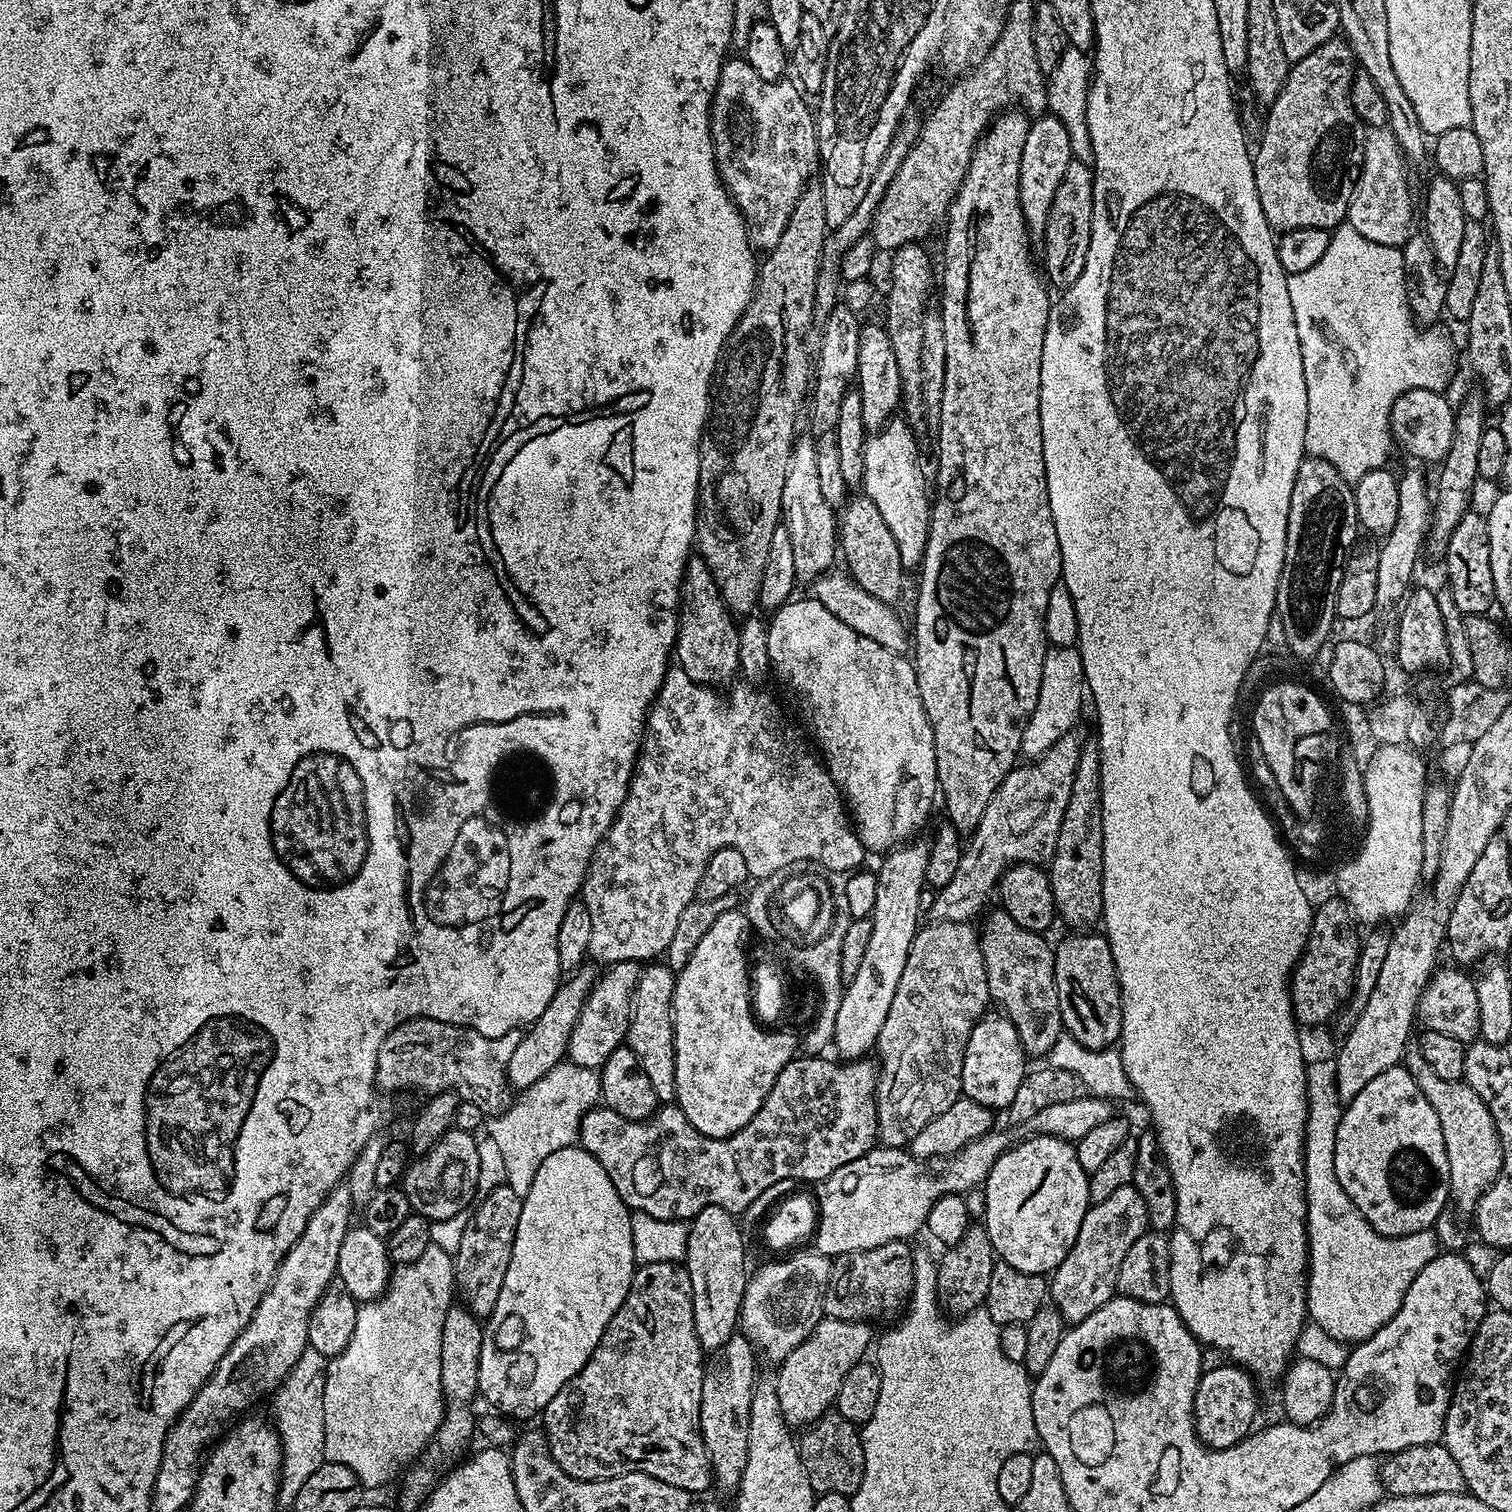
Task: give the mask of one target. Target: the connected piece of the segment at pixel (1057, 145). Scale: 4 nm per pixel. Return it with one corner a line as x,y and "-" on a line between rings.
1040,114
1035,117
1028,125
1026,142
1022,146
1022,166
1018,172
1020,182
1020,205
1024,211
1024,220
1028,223
1028,231
1033,237
1043,237
1046,230
1046,218
1050,206
1054,202
1054,194
1058,194
1058,186
1062,178
1066,175
1066,166
1074,159
1070,150
1070,134
1066,134
1066,126
1057,116
1051,114

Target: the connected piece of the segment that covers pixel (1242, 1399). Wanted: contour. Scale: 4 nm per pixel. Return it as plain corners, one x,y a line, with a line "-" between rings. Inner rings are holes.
1231,1362
1218,1366
1218,1370
1203,1373
1194,1394
1196,1436
1207,1448
1229,1448
1239,1444
1253,1431
1260,1400
1256,1397
1257,1381
1251,1372

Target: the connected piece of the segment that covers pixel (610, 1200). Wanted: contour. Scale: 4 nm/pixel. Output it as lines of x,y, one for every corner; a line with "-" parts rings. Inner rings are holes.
579,1146
566,1149
555,1150
542,1166
538,1169
538,1174
534,1175
533,1185
522,1200
522,1214
519,1215
517,1234
514,1236
513,1256
506,1269
506,1276
502,1281
502,1290
498,1293
498,1302
494,1305
494,1310
489,1314
484,1324
484,1337
482,1338
482,1358
478,1362
478,1382
480,1383
479,1395
485,1396
489,1400
491,1407
495,1411
511,1418
513,1421
528,1420
531,1416
539,1417
544,1408
586,1366
590,1354
594,1354
594,1346
602,1338
606,1326
610,1326
610,1318
618,1314
626,1294
630,1290
632,1275
637,1270
636,1255
634,1254
634,1242
630,1238
630,1222
632,1212
624,1199
614,1190
614,1182
610,1182
610,1174
602,1170
602,1162
594,1158

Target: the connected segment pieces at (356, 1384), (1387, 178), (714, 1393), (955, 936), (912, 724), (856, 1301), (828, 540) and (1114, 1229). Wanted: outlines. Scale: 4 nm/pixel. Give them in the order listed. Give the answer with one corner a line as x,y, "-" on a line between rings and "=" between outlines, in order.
431,1243
428,1245
428,1249
425,1250
424,1253
415,1260
415,1262
399,1265
399,1267
393,1271
392,1277
388,1279
387,1290
384,1291
377,1300
369,1300
359,1305
358,1318
354,1322
354,1338
350,1338
350,1346
346,1346
346,1350
342,1350
342,1354
338,1354
337,1356
329,1359
328,1373
326,1374
326,1386
324,1387
324,1393
322,1394
322,1410
326,1410
326,1446
324,1447
324,1458
327,1463
341,1464
350,1470
354,1470
354,1474
360,1480
361,1485
363,1485
365,1489
382,1487
396,1471
399,1473
405,1466
411,1465
413,1461
415,1461
417,1457
423,1453
424,1449
427,1448
428,1443
432,1441
432,1435
438,1430
438,1426
444,1420
444,1391
442,1390
442,1322
446,1322
446,1310
451,1307
454,1302
454,1300
452,1300
452,1288
454,1290
457,1287
453,1257
453,1253
442,1250
438,1244
=
1387,126
1371,129
1364,138
1364,165
1360,171
1358,182
1354,186
1354,194
1350,198
1347,223
1352,224
1364,238
1370,242
1378,242
1382,246
1400,248
1413,235
1412,228
1412,188
1408,185
1408,168
1404,152
1396,145
1394,134
=
733,1334
718,1358
720,1369
713,1376
712,1373
705,1375
702,1386
700,1433
708,1451
715,1487
732,1494
740,1487
742,1470
746,1470
746,1450
750,1438
750,1402
754,1381
757,1379
758,1354
744,1335
=
937,920
935,922
928,922
917,931
914,942
910,946
910,954
906,958
906,970
902,970
902,978
898,978
898,990
894,990
894,1002
890,1002
890,1014
886,1014
886,1022
882,1022
882,1030
876,1039
876,1046
874,1049
875,1055
880,1055
878,1059
878,1075
876,1077
876,1135
879,1143
885,1148
904,1148
911,1145
912,1139
918,1134
918,1130
922,1130
922,1126
926,1126
926,1122
930,1122
934,1118
938,1118
938,1114
942,1114
948,1107
954,1106
954,1102
959,1100
962,1093
960,1087
962,1086
962,1058
966,1054
966,1042
970,1042
970,1034
974,1030
974,1026
979,1022
980,1017
985,1015
990,1008
990,997
988,995
988,983
986,982
986,966
984,965
984,955
980,949
980,932
977,929
972,929
971,923
959,924
958,922
946,922
945,920
=
793,598
771,613
772,621
769,619
766,624
769,638
770,668
774,676
776,674
777,678
792,691
792,696
796,699
796,704
800,707
800,712
804,715
804,720
808,723
813,738
816,739
817,745
815,744
815,747
818,749
827,771
831,772
832,780
839,788
841,796
846,801
847,811
854,821
856,837
860,839
861,844
869,853
887,854
893,848
909,843
915,837
912,835
927,822
928,815
932,812
932,803
935,800
937,803
938,800
934,732
930,726
930,718
926,718
926,710
922,706
922,694
918,694
916,669
913,661
907,655
891,652
886,650
886,646
878,646
878,642
874,642
870,638
862,638
862,634
858,634
858,630
850,630
850,626
846,626
846,622
834,618
834,614
830,614
830,610
826,610
826,606
822,606
822,602
818,602
814,598
807,599
=
895,1240
894,1242
886,1242
886,1246
874,1246
874,1250
862,1250
861,1252
847,1252
836,1259
832,1260
832,1273
828,1279
826,1286
826,1294
824,1295
824,1314
829,1320
863,1320
865,1322
876,1322
879,1316
892,1316
896,1318
901,1315
902,1309
908,1303
908,1297
912,1294
912,1258
913,1249
908,1249
909,1245
903,1240
=
801,435
792,446
790,466
786,470
786,483
782,486
782,498
780,499
780,511
782,513
782,527
790,534
790,543
794,549
794,570
801,581
811,582
818,576
833,567
832,564
838,557
838,516
826,502
822,494
818,479
818,454
816,453
817,441
812,441
811,435
=
1131,1183
1121,1186
1115,1194
1110,1194
1110,1198
1105,1198
1103,1202
1089,1207
1086,1218
1082,1218
1082,1227
1078,1229
1078,1238
1074,1238
1074,1246
1070,1246
1070,1254
1066,1254
1064,1261
1050,1276
1050,1300
1059,1310
1063,1320
1069,1325
1082,1322
1090,1318
1094,1310
1098,1310
1106,1301
1117,1295
1116,1283
1122,1258
1126,1258
1130,1246
1134,1246
1134,1242
1138,1242
1138,1238
1142,1238
1147,1231
1149,1226
1146,1202
1142,1202
1142,1194
1138,1194
1138,1190

